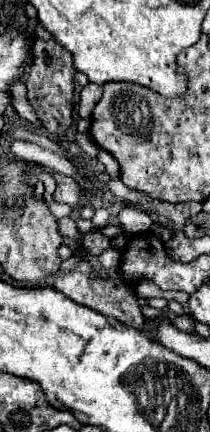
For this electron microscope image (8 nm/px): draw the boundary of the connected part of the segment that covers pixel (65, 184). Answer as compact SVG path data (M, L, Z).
M53 176L57 182L57 190L53 194L53 202L61 202L61 204L69 204L69 206L77 206L77 198L79 198L79 184L69 178L69 176Z

